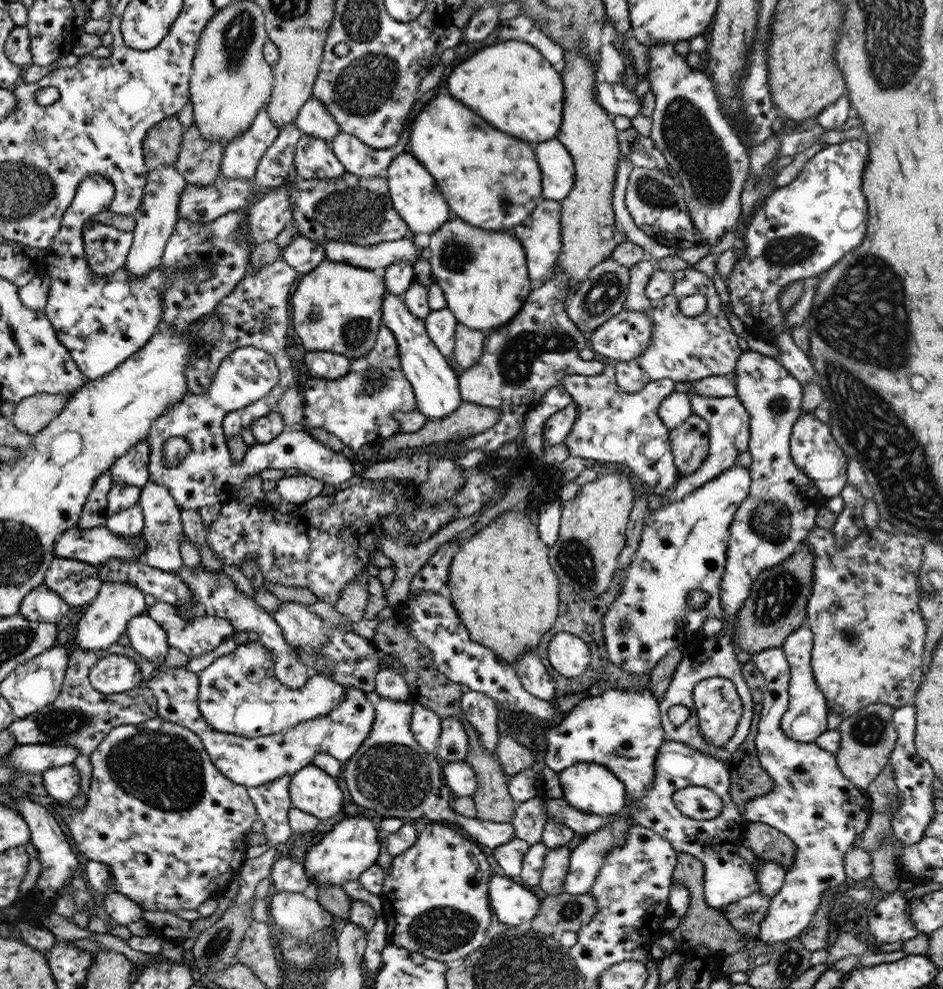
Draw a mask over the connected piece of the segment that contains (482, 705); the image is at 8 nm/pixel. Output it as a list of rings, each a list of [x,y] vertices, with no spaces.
[[[470,689],[468,692],[463,693],[461,705],[470,724],[473,724],[479,732],[479,739],[485,749],[488,749],[489,753],[495,756],[499,737],[496,722],[498,722],[500,707],[497,702],[487,694]]]

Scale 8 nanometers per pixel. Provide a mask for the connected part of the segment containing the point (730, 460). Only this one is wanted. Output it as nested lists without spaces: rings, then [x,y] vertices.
[[[693,393],[690,395],[691,409],[694,414],[704,418],[709,427],[709,449],[705,461],[698,467],[697,471],[686,476],[680,474],[678,480],[668,489],[664,496],[659,496],[661,505],[668,505],[682,501],[688,495],[694,493],[697,488],[704,486],[706,482],[716,478],[725,470],[732,468],[736,464],[736,458],[741,452],[746,452],[749,447],[750,437],[750,417],[738,396],[728,396],[723,398],[702,397]]]

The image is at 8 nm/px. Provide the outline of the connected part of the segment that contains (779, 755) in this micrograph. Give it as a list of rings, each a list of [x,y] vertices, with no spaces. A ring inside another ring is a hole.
[[[769,647],[768,650],[754,653],[752,661],[757,669],[764,675],[766,692],[763,698],[763,707],[757,726],[755,747],[762,768],[772,777],[774,789],[764,796],[753,798],[745,806],[744,818],[746,823],[761,822],[783,832],[786,837],[796,844],[798,854],[794,858],[792,868],[784,878],[784,885],[770,902],[770,910],[766,918],[760,923],[759,938],[763,945],[782,942],[788,939],[799,938],[812,923],[814,913],[822,901],[822,895],[832,887],[845,884],[845,855],[850,849],[850,844],[856,837],[868,828],[872,813],[870,799],[866,792],[857,787],[840,770],[835,753],[820,748],[815,742],[802,744],[788,738],[781,729],[781,718],[789,707],[789,678],[790,667],[785,652],[781,647]]]

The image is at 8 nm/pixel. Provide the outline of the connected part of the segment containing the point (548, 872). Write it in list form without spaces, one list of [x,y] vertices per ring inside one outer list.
[[[568,845],[547,851],[544,858],[539,884],[547,895],[556,896],[563,892],[562,887],[564,887],[564,881],[568,875],[569,859],[572,852]]]

